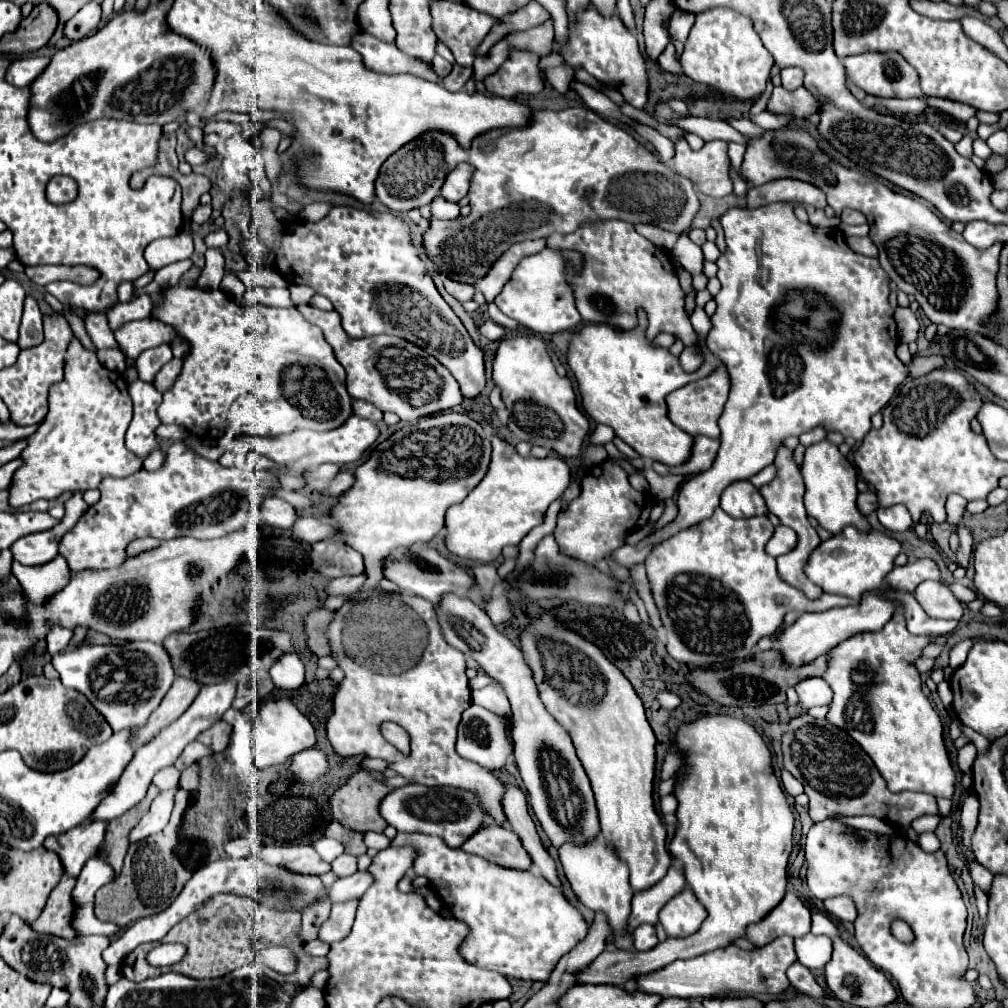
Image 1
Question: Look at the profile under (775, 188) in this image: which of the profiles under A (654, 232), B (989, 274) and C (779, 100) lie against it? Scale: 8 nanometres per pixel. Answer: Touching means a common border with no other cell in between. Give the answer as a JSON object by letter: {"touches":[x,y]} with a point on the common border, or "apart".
{"A":"apart","B":{"touches":[798,179]},"C":"apart"}

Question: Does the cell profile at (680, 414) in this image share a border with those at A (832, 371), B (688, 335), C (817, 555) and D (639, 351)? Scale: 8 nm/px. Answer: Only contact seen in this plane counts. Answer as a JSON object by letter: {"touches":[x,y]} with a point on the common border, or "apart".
{"A":{"touches":[726,400]},"B":"apart","C":"apart","D":{"touches":[679,388]}}

